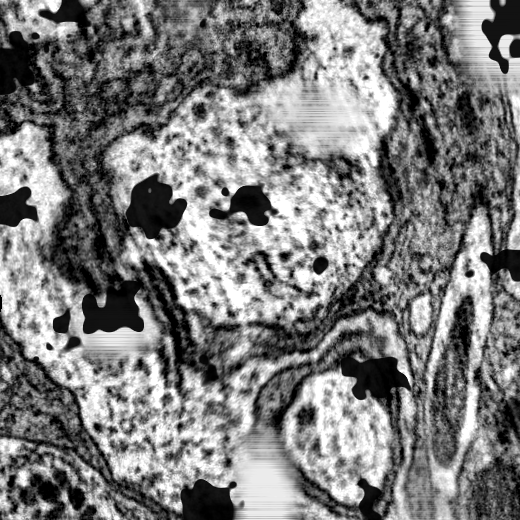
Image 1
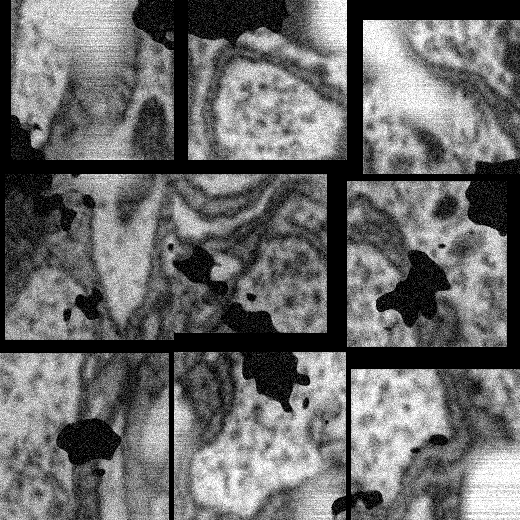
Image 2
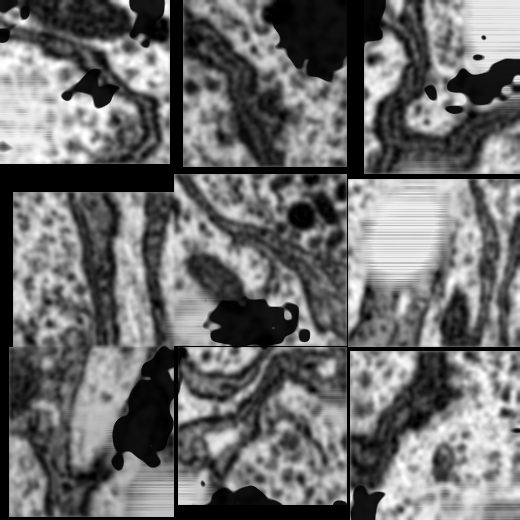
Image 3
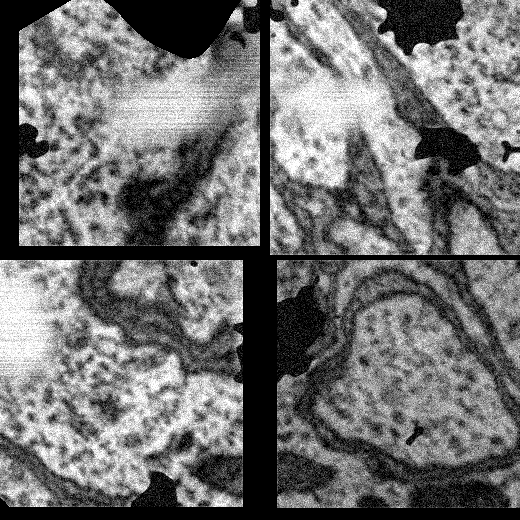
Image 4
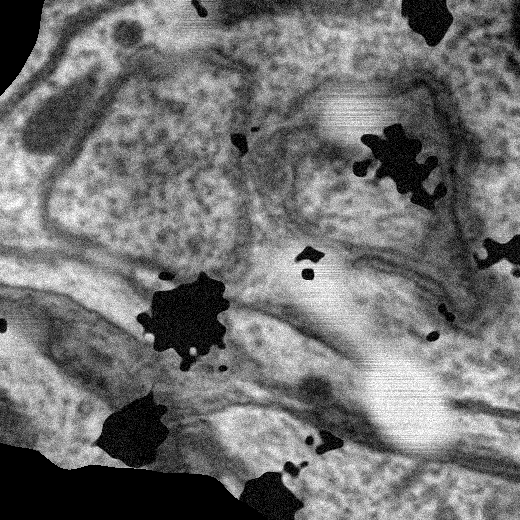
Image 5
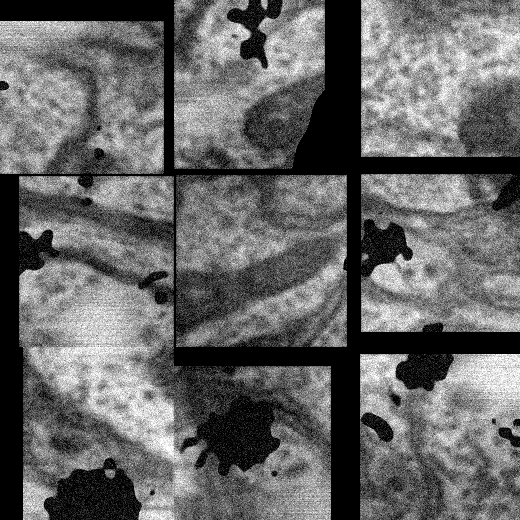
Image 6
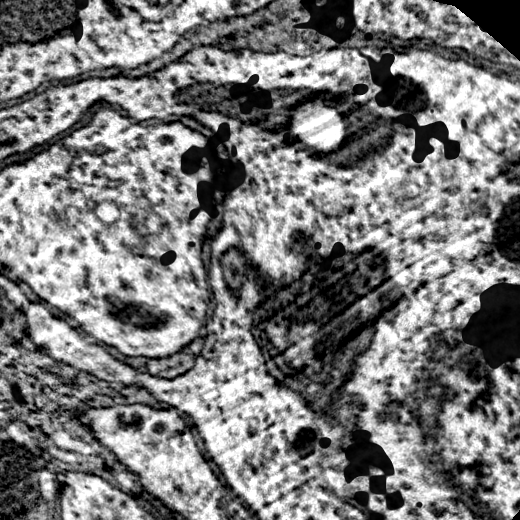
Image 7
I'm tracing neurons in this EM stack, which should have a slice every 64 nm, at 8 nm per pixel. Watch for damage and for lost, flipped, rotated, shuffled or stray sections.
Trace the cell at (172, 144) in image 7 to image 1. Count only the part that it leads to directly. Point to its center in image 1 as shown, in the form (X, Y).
(345, 431)

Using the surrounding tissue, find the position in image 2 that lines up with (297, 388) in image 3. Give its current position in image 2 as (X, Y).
(309, 213)

